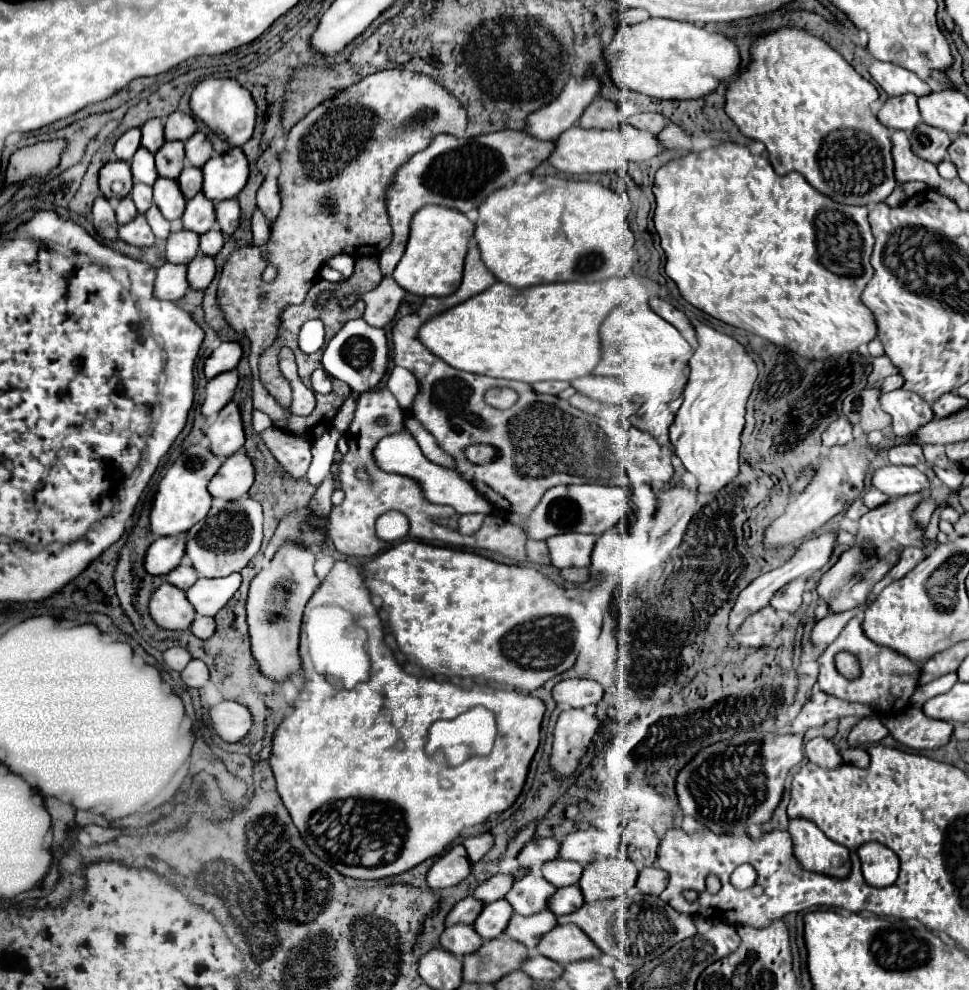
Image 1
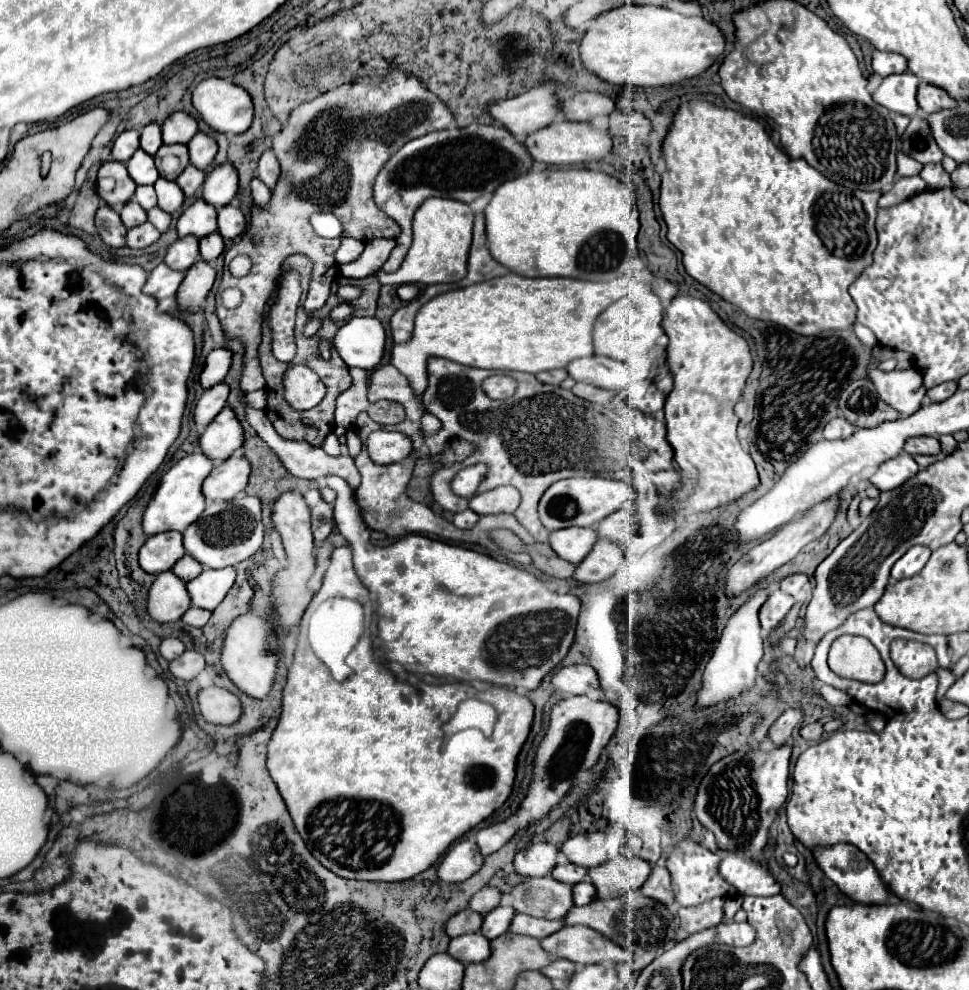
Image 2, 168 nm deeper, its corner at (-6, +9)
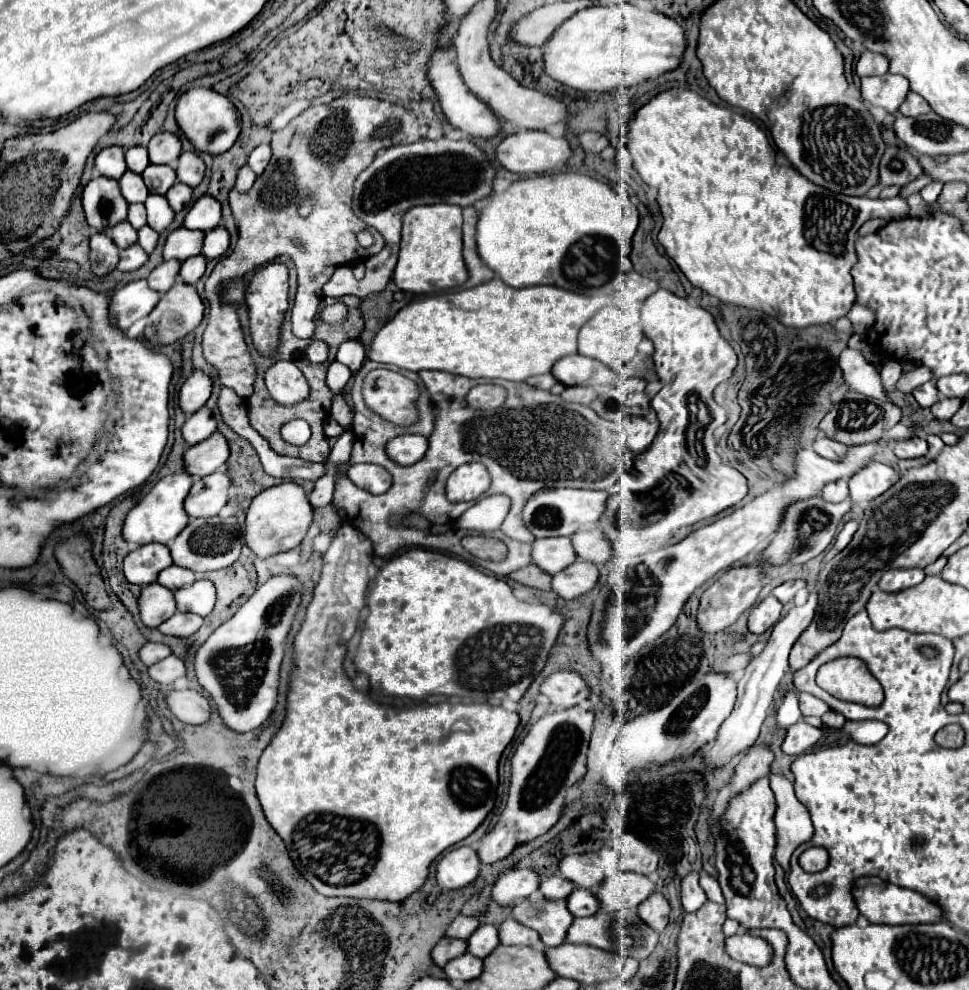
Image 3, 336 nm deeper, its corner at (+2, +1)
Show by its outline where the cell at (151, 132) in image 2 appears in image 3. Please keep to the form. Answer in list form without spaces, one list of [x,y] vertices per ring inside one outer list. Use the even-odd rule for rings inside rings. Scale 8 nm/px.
[[[133,146],[125,152],[125,162],[127,162],[127,168],[133,170],[133,172],[143,172],[149,164],[149,156],[147,156],[147,148],[145,146]]]

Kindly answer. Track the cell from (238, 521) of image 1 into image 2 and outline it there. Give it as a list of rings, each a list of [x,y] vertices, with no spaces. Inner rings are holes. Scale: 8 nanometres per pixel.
[[[241,494],[229,502],[211,502],[201,518],[183,532],[183,546],[197,562],[209,568],[235,566],[253,556],[263,542],[261,502],[259,498]]]

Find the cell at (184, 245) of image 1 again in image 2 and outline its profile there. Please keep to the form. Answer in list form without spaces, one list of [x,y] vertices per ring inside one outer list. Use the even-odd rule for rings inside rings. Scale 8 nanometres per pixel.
[[[179,238],[175,244],[169,246],[165,254],[165,264],[171,270],[187,270],[191,264],[199,260],[199,240],[197,238]]]

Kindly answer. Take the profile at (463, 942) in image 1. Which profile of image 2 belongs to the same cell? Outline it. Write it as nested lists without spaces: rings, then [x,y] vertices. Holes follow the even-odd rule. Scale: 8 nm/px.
[[[475,932],[475,934],[465,934],[465,936],[459,936],[455,940],[451,940],[449,944],[449,954],[463,962],[465,966],[471,964],[471,962],[483,962],[489,958],[491,950],[489,950],[489,940],[483,938],[481,932]]]

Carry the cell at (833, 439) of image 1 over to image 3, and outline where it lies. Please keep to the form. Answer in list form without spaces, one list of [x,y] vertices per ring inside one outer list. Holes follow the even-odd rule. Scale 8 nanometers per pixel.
[[[825,434],[817,436],[815,442],[813,442],[813,450],[825,458],[831,458],[831,460],[837,460],[841,458],[845,452],[847,452],[847,446],[841,444],[841,442],[835,442],[831,438],[827,438]]]

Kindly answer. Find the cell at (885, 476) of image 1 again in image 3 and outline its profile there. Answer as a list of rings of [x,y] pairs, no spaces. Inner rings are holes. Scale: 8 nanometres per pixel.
[[[871,462],[859,474],[849,478],[849,496],[853,504],[871,502],[899,480],[899,472],[883,462]]]

